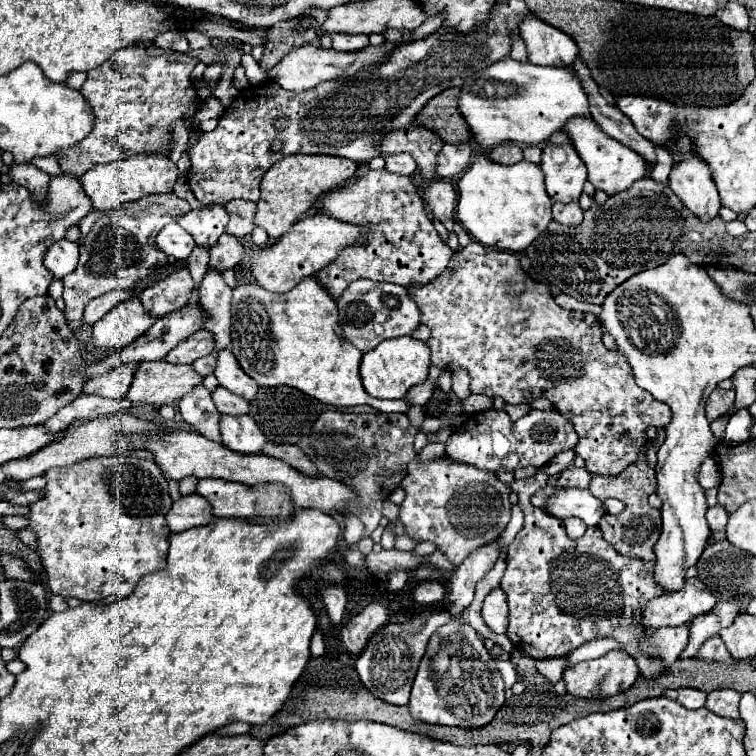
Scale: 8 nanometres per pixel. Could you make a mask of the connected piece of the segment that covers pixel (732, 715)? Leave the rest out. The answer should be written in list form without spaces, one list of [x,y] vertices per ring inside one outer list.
[[[719,689],[707,695],[705,707],[721,717],[739,721],[739,699],[741,699],[741,693],[735,693],[731,689]]]

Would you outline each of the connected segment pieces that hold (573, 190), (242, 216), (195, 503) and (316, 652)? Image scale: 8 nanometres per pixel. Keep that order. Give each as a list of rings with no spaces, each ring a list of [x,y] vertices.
[[[569,143],[545,145],[541,171],[545,173],[547,193],[553,201],[579,201],[579,195],[587,181],[587,169],[577,151]]]
[[[235,199],[235,201],[229,201],[225,205],[227,213],[229,213],[229,225],[227,225],[227,233],[237,237],[237,239],[243,239],[247,237],[255,223],[253,223],[253,217],[255,217],[255,211],[257,211],[257,205],[253,201],[243,201],[243,199]]]
[[[193,493],[187,497],[181,497],[173,503],[171,511],[165,515],[167,525],[171,533],[181,533],[193,527],[203,527],[215,521],[215,515],[211,513],[209,501],[205,501],[201,495]]]
[[[315,631],[313,639],[311,639],[310,652],[313,657],[320,657],[325,654],[324,636],[321,631]]]

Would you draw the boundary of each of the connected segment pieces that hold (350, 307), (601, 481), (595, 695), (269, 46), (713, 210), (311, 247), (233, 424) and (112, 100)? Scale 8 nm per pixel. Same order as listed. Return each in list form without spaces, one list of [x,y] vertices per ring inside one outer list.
[[[371,279],[353,281],[337,301],[337,309],[339,325],[345,333],[345,339],[351,341],[363,353],[375,349],[385,339],[411,335],[421,323],[419,309],[415,301],[411,301],[409,291],[395,283],[379,283]]]
[[[641,455],[637,463],[629,465],[621,475],[617,477],[599,477],[593,475],[589,491],[595,497],[615,497],[625,503],[625,509],[619,515],[603,515],[603,521],[599,521],[599,529],[603,531],[603,539],[619,553],[627,557],[639,557],[643,561],[653,561],[653,545],[659,539],[661,533],[661,513],[659,509],[653,509],[649,505],[649,495],[655,493],[657,489],[657,479],[655,469],[647,465],[647,459]]]
[[[607,651],[605,657],[571,665],[563,673],[567,691],[583,699],[603,699],[627,691],[637,677],[635,659],[625,651]]]
[[[309,9],[301,17],[295,17],[289,21],[279,21],[279,25],[273,25],[267,31],[267,43],[265,43],[263,57],[259,59],[259,65],[263,69],[271,69],[291,49],[297,49],[307,43],[319,45],[319,29],[325,19],[327,19],[327,11]]]
[[[687,135],[675,137],[675,145],[681,151],[681,163],[671,169],[671,191],[699,217],[703,223],[715,219],[721,209],[719,193],[711,179],[709,167],[693,153],[691,139]]]
[[[323,213],[307,215],[305,219],[295,223],[275,243],[271,243],[263,249],[255,249],[247,261],[247,267],[261,287],[265,287],[273,293],[287,293],[301,279],[309,277],[311,273],[315,273],[315,271],[323,269],[327,263],[331,263],[339,255],[339,251],[345,249],[347,245],[353,245],[359,235],[361,235],[361,229],[357,225],[343,223],[343,221],[323,215]]]
[[[223,415],[221,437],[227,449],[243,455],[259,455],[263,451],[263,445],[267,443],[267,437],[263,437],[261,429],[255,425],[251,415],[243,417]]]
[[[133,45],[117,51],[99,69],[87,73],[79,93],[91,105],[95,127],[83,141],[71,145],[71,149],[55,153],[61,173],[81,179],[93,165],[121,161],[131,155],[151,153],[169,157],[173,123],[181,117],[191,119],[199,111],[199,97],[191,81],[191,71],[197,63],[189,55],[185,55],[185,61],[177,55],[149,57],[143,45]]]

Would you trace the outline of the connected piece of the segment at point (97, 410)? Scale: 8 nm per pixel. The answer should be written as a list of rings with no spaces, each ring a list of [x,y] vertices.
[[[79,395],[73,403],[59,409],[59,413],[43,425],[49,431],[61,431],[61,429],[67,429],[75,419],[95,419],[97,415],[115,415],[129,407],[133,407],[133,403],[127,401],[125,397],[107,399],[107,397],[99,397],[99,395]]]

